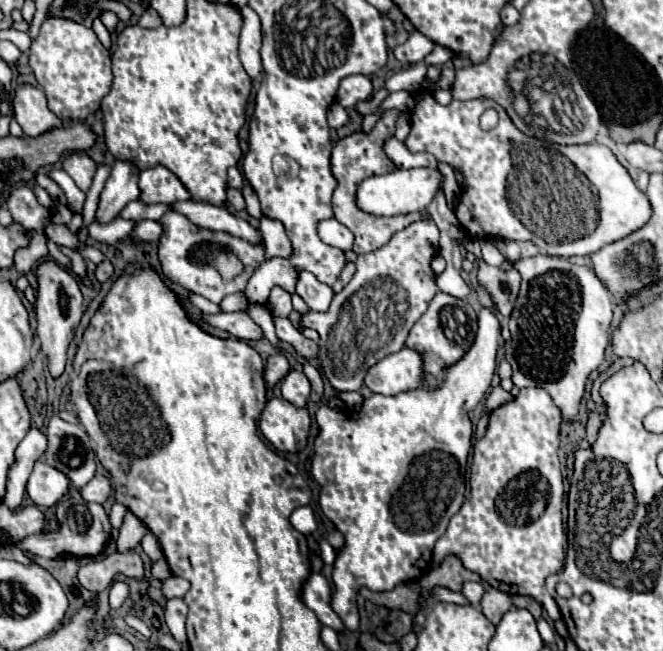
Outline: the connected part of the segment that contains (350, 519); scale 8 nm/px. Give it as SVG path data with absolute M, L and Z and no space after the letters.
M496 305L482 307L478 313L476 339L468 353L464 353L464 357L448 369L450 373L446 375L442 387L436 387L434 391L416 389L392 397L372 395L364 401L360 411L350 407L336 411L328 405L322 405L316 411L316 423L320 431L314 439L312 475L322 487L320 507L324 515L346 539L346 545L336 555L334 563L332 581L336 589L332 593L330 605L348 631L356 631L360 625L356 609L358 589L367 586L373 587L373 591L390 591L402 581L420 579L424 573L428 573L434 543L446 531L450 517L458 513L464 501L464 471L472 447L472 421L468 411L474 409L490 389L496 371L498 339L500 321Z

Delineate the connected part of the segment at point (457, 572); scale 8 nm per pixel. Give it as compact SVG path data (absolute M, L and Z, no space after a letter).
M448 555L434 573L430 573L426 579L420 579L420 585L422 585L422 591L434 585L446 585L454 591L460 591L464 581L482 581L482 579L476 573L464 569L464 565L456 555Z

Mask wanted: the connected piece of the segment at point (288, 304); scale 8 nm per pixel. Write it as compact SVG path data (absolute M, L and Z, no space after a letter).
M276 285L276 289L270 291L268 301L272 303L272 313L286 317L288 311L292 311L292 301L290 301L290 293L284 293L284 289L280 289L280 285Z

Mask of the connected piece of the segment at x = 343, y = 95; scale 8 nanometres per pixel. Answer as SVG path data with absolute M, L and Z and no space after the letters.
M350 75L350 77L344 77L344 81L340 81L340 89L338 89L336 99L344 109L350 109L356 105L356 101L372 97L372 93L374 93L374 87L368 77Z

